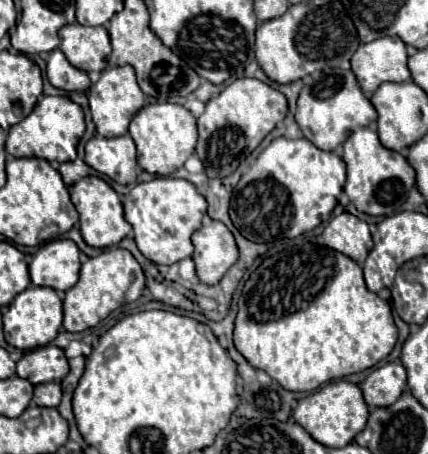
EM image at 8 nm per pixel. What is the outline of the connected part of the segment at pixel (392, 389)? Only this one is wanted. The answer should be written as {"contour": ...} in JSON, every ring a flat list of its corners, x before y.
{"contour":[[400,361,386,363,372,369,360,387,368,407,392,405,406,387,406,369]]}

